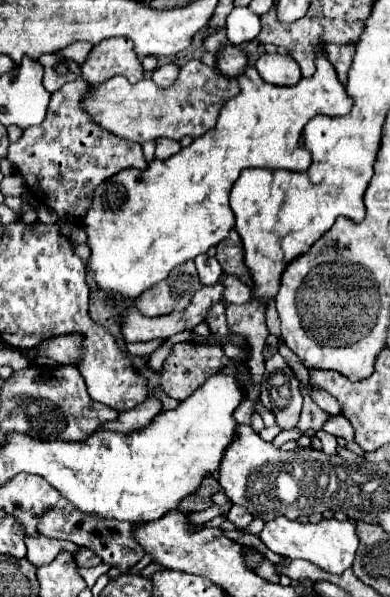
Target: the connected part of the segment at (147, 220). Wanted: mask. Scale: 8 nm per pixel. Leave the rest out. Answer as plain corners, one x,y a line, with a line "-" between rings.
317,58
317,72
311,78
301,78
293,86
269,84
251,66
239,74
237,82
241,90
221,108
215,128
201,138
195,138
191,146
181,148
181,152
167,158
167,162
153,160
145,170
125,168
105,180
93,192
93,200
83,218
83,230
91,248
87,268
97,288
101,288
105,294
135,300
141,296
141,292
165,280
173,268
187,260
195,260
195,256
205,254
211,246
227,238
229,230
235,226
235,216
229,206
229,192
233,182
239,178
239,172
249,166
307,170
311,156
301,146
303,126
317,114
345,116
351,108
351,98
337,80
337,74
327,58

